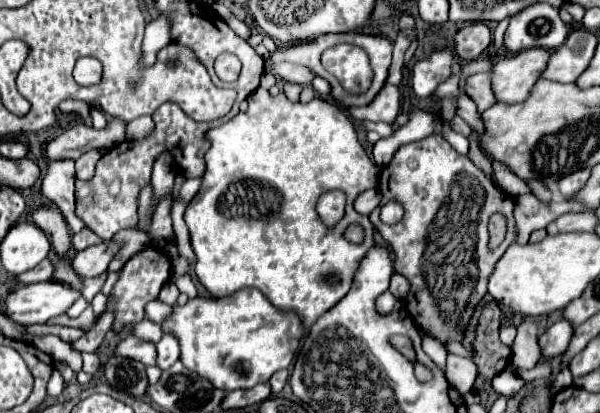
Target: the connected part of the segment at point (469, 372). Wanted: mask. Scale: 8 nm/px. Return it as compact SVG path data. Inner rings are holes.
M448 354L448 364L446 364L446 378L450 384L460 392L466 394L472 390L474 378L476 378L476 364L468 358Z

